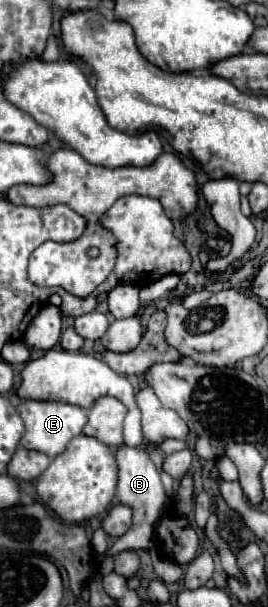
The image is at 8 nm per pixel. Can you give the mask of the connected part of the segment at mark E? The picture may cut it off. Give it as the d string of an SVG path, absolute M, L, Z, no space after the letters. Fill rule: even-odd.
M20 401L18 405L20 417L24 421L24 437L20 441L20 445L24 449L34 449L40 453L46 453L50 459L54 459L56 455L60 455L68 441L76 435L82 433L82 427L86 425L86 413L80 407L74 405L66 405L66 403L56 403L56 401Z

